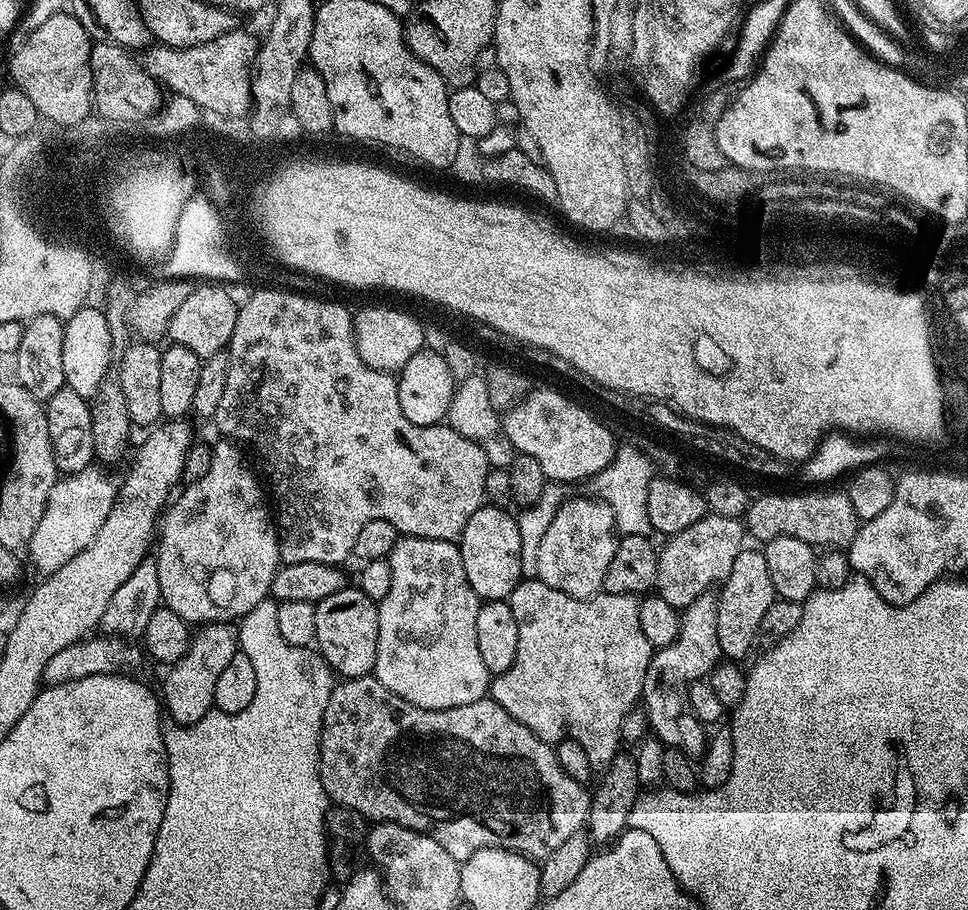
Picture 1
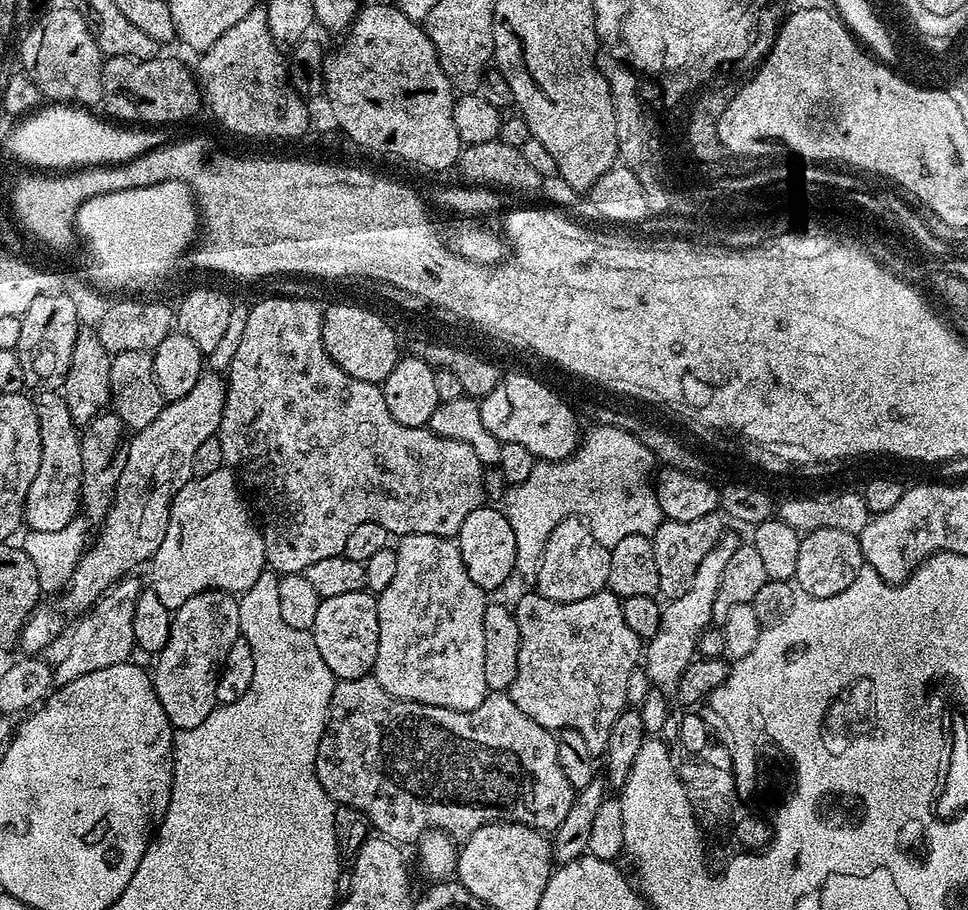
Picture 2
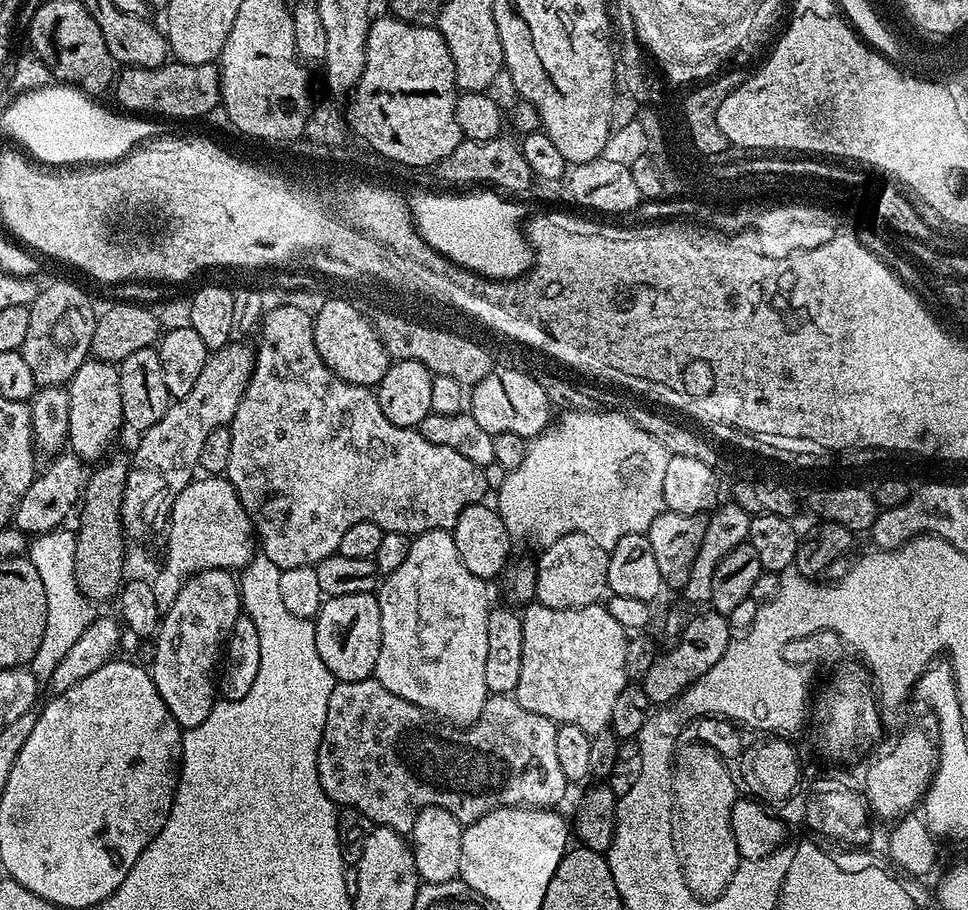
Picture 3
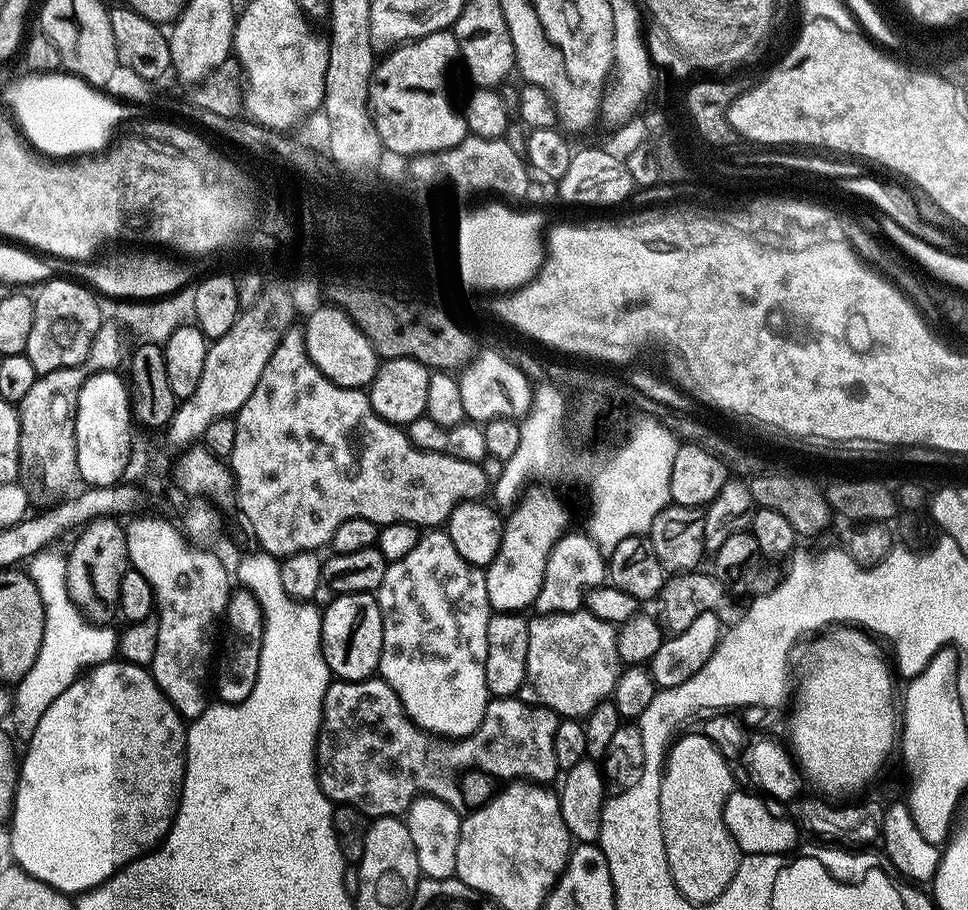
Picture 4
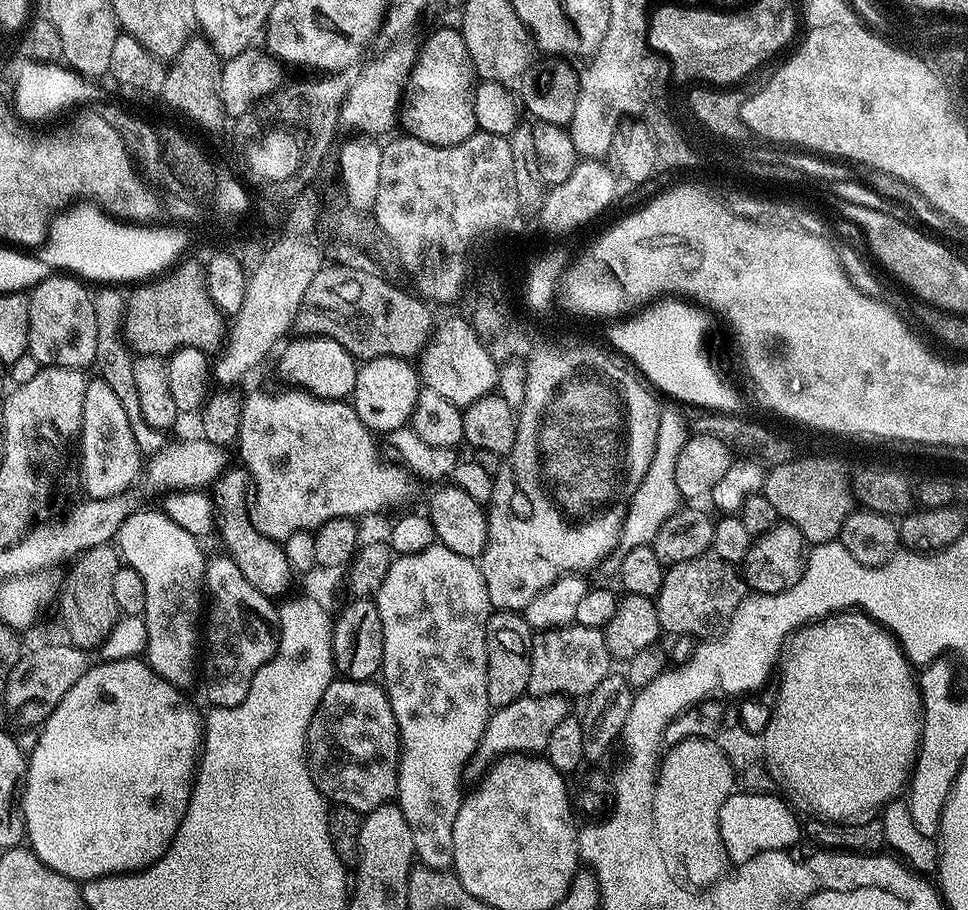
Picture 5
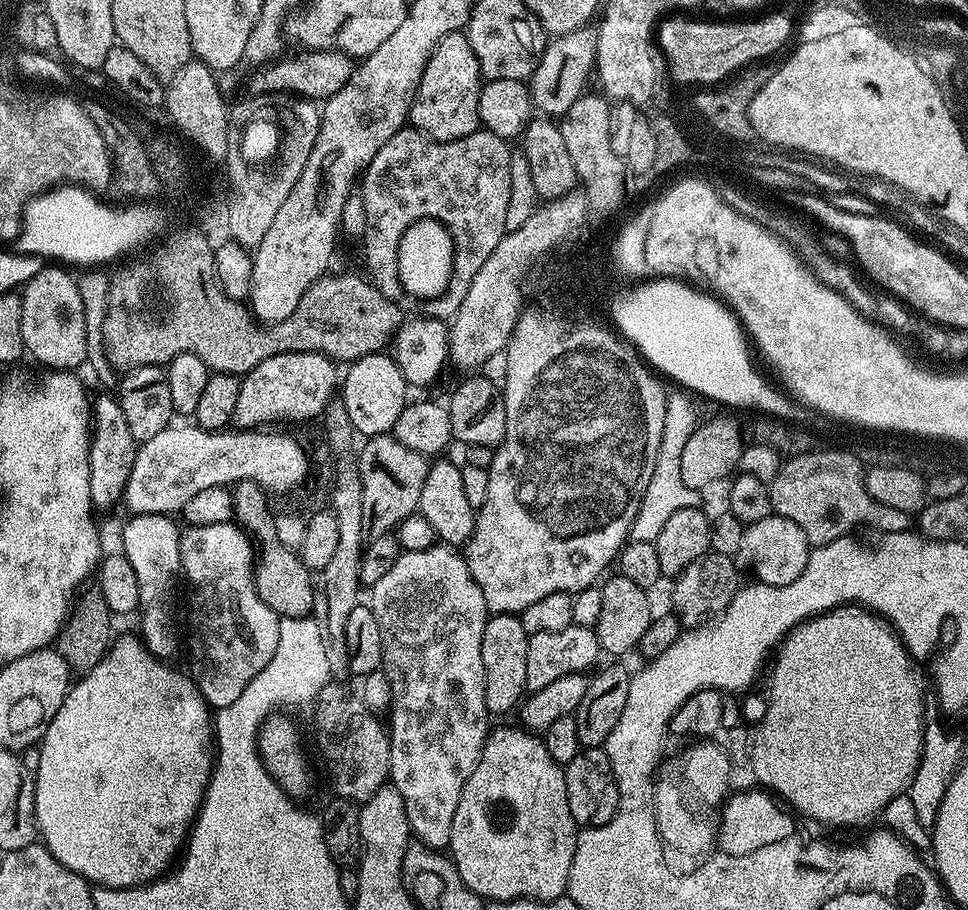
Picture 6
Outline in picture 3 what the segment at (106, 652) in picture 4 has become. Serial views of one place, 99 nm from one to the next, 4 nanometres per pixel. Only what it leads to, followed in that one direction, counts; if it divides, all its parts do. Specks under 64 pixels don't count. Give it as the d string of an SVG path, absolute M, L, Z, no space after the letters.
M55 530L37 535L26 549L26 558L38 570L42 587L46 589L46 630L40 646L29 663L29 669L38 680L48 680L59 662L66 656L70 646L78 640L98 616L88 600L78 590L74 562L76 561L76 533L69 530Z

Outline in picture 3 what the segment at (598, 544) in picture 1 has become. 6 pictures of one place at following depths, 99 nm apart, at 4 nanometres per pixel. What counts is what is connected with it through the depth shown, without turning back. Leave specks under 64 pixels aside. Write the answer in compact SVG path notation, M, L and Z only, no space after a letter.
M571 532L558 538L558 542L539 553L540 561L535 561L535 603L550 606L554 610L570 610L601 603L609 595L606 578L608 554L609 549L590 542L586 534Z

